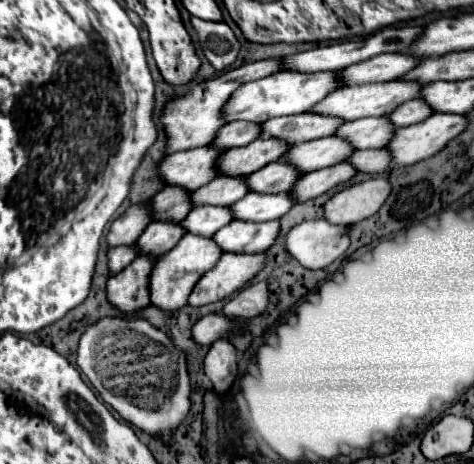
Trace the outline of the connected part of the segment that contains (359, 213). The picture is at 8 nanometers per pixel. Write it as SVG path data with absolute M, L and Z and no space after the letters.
M373 178L353 184L331 196L331 200L325 204L325 218L331 224L357 224L371 218L371 214L377 214L391 192L393 186L387 178Z

